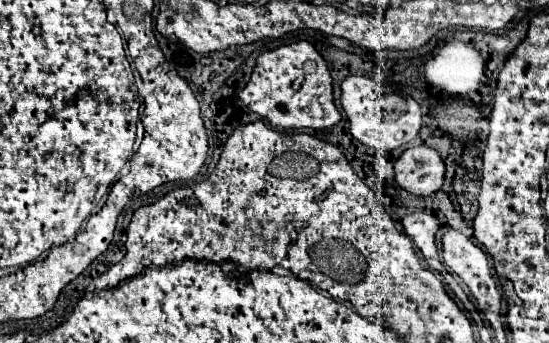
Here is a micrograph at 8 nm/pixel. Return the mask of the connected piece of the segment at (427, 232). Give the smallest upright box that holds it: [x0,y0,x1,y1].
[402,213,446,273]

